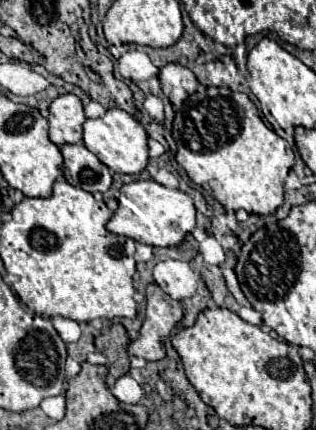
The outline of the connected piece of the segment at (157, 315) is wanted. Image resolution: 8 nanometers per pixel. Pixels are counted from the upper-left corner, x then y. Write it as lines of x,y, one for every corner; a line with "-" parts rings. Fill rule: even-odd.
156,283
146,287
146,319
140,337
128,345
128,353
156,361
164,357
164,339
180,323
184,309
180,301
172,301

